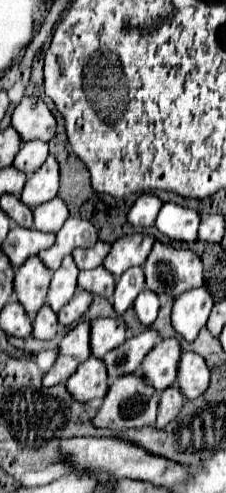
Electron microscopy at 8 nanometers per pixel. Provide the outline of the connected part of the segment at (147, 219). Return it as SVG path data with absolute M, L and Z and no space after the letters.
M141 195L133 203L127 219L135 227L149 227L155 223L155 217L157 217L161 205L163 205L163 201L157 195Z

